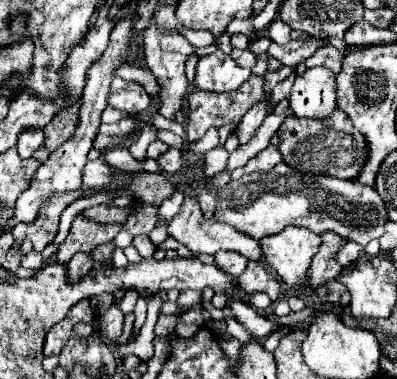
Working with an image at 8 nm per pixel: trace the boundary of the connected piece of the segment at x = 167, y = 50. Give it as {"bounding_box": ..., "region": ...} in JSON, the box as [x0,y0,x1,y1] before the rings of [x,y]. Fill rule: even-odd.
{"bounding_box":[144,19,194,121],"region":[[[152,19],[150,21],[150,27],[144,29],[144,55],[146,55],[146,65],[148,69],[152,71],[152,75],[156,77],[158,85],[162,87],[160,91],[160,113],[174,121],[176,119],[176,113],[182,109],[182,101],[184,101],[184,95],[188,91],[188,81],[186,81],[186,73],[184,73],[184,61],[188,55],[194,53],[194,47],[184,39],[180,37],[178,33],[160,33],[160,29],[156,27],[156,21]]]}

